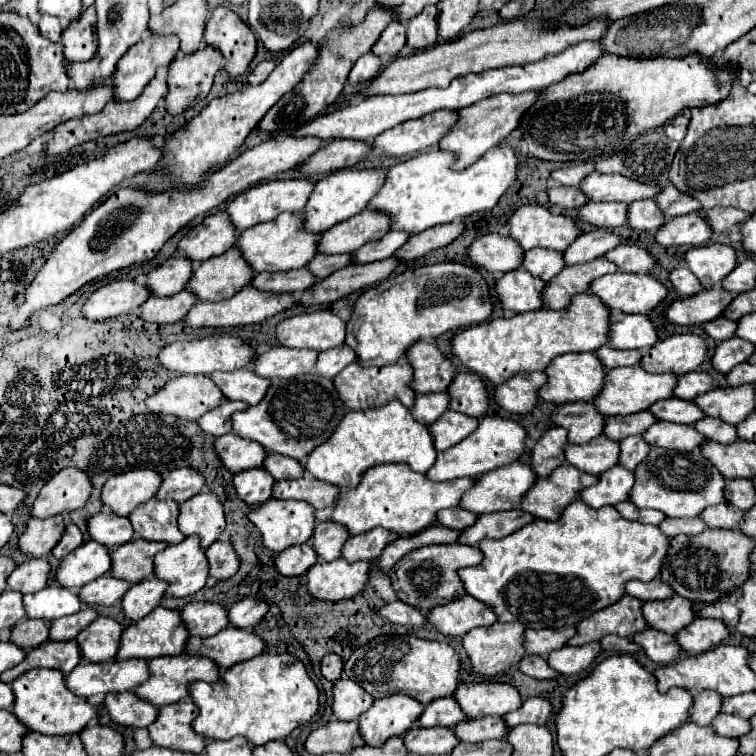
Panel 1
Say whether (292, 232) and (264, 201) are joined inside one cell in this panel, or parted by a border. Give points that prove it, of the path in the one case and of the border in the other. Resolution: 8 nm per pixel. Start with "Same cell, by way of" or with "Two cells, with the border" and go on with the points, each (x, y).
Two cells, with the border (239, 233), (252, 228), (252, 226), (256, 226), (256, 224), (275, 220), (284, 212), (301, 212)

